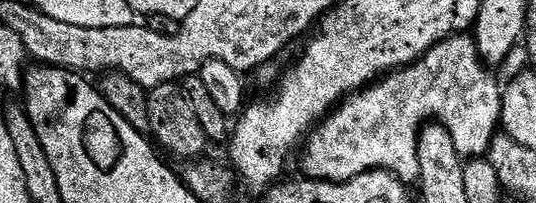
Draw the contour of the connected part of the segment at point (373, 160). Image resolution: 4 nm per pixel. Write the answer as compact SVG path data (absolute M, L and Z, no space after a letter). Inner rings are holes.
M465 33L453 35L445 38L440 44L436 44L426 53L423 58L417 58L410 66L404 66L401 70L396 70L392 74L379 77L378 81L366 86L362 90L358 90L355 94L351 94L342 99L313 130L304 138L304 145L301 147L302 152L302 171L301 173L308 178L315 178L321 182L347 182L356 176L360 176L369 170L387 170L390 174L395 174L401 182L407 184L417 183L420 176L420 160L418 159L418 134L422 127L428 122L438 122L444 128L448 128L448 133L452 136L452 144L456 144L456 152L462 155L463 159L473 160L481 158L490 149L490 145L494 143L494 135L499 133L500 123L502 120L502 91L503 87L498 86L498 82L490 74L482 57L478 55L478 49L474 43L473 37L467 36Z

